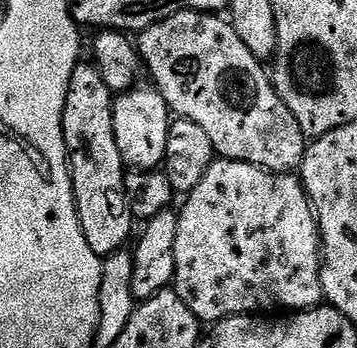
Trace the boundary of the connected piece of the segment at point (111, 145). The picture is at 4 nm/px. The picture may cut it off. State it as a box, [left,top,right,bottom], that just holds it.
[61,62,135,257]

